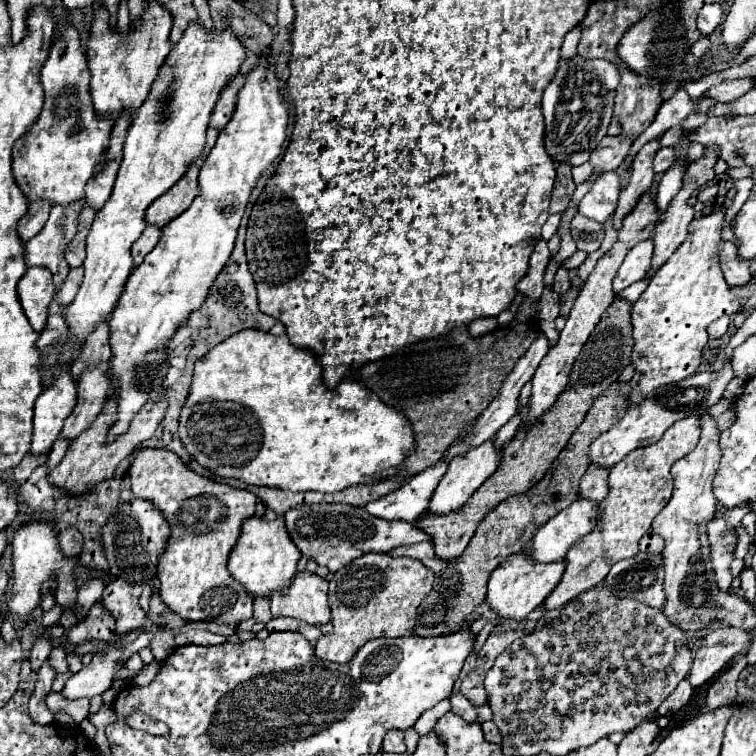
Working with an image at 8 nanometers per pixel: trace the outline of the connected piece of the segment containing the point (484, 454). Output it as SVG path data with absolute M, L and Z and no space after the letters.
M490 438L488 442L484 442L484 444L468 450L466 454L454 456L452 462L448 464L448 470L442 476L438 488L434 490L434 496L430 500L428 510L430 512L436 512L436 514L448 514L448 512L460 508L498 470L500 460L502 460L502 452L494 446L494 438Z

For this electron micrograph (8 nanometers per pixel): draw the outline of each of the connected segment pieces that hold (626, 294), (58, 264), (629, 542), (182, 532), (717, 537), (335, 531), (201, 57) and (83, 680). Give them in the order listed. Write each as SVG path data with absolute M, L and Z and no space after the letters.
M640 280L640 282L636 282L636 284L632 284L632 286L628 286L624 292L620 292L618 296L622 298L622 300L626 300L626 302L630 302L630 304L634 304L638 298L640 298L640 294L646 290L646 286L648 286L648 280Z
M86 200L72 202L70 206L54 206L44 228L26 242L26 264L48 266L56 289L64 284L70 272L70 266L64 260L64 252L78 232L78 216L84 204Z
M688 416L684 420L678 420L672 428L668 428L656 444L630 452L620 464L616 464L610 470L610 494L600 502L600 516L596 528L568 550L566 572L560 584L546 596L542 604L544 610L562 608L580 592L598 586L616 562L638 554L640 538L648 532L656 514L670 502L674 490L670 474L672 464L682 456L690 454L696 448L698 438L698 418Z
M142 448L136 454L134 462L130 464L128 476L130 476L134 496L156 504L172 528L172 536L168 540L166 552L160 556L160 564L158 564L162 602L172 612L180 614L182 618L186 618L190 622L202 620L202 622L216 622L216 624L240 624L242 620L252 618L254 598L246 592L246 588L242 588L242 584L238 584L230 576L226 564L228 564L228 556L240 536L240 526L242 526L244 518L248 520L254 516L256 496L252 492L238 490L228 484L220 484L220 482L214 482L210 478L196 474L180 460L180 456L176 456L174 452L164 450L164 448Z
M714 518L708 522L708 540L710 540L710 560L716 570L716 584L722 590L728 590L732 584L730 562L734 560L736 550L736 530L724 518Z
M312 504L298 506L284 514L286 528L292 542L306 558L314 558L320 566L328 566L330 572L338 572L354 558L366 552L388 554L392 548L414 544L420 540L430 540L420 528L400 520L382 520L368 514L364 508L356 508L350 504Z
M192 22L188 26L182 40L168 54L164 68L160 68L160 76L156 84L152 84L148 100L144 100L140 112L136 112L132 120L124 142L124 160L120 164L112 196L104 208L98 210L86 240L84 282L74 302L66 306L64 312L64 320L70 330L68 342L58 362L52 368L42 370L46 386L50 386L60 368L72 360L76 348L82 346L88 332L92 332L92 328L106 320L112 308L116 308L124 284L132 272L130 246L146 228L146 208L158 196L168 192L204 154L212 108L226 82L238 74L238 68L246 56L246 48L230 28L218 28L214 40L210 34L212 32L204 30L200 22Z
M142 630L140 636L124 646L106 646L100 654L92 656L92 662L84 666L78 674L70 676L62 696L64 698L94 698L98 694L104 694L106 690L112 688L112 678L114 674L124 668L126 660L136 654L140 648L148 646L152 640L152 632Z

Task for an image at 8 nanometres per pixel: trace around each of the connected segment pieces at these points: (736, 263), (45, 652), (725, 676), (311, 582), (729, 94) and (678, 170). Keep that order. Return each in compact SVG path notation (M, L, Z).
M732 242L722 244L720 252L720 266L726 276L728 286L746 286L752 282L752 272L750 272L750 262L738 258L736 246Z
M38 636L32 650L30 650L30 662L32 662L32 668L38 670L42 666L42 662L50 656L50 650L52 650L52 640L48 636Z
M742 656L742 658L738 658L726 672L722 672L722 674L714 680L714 684L712 684L710 690L708 690L708 698L706 698L706 706L708 706L710 710L714 710L714 708L718 708L718 706L726 706L726 704L730 704L730 702L736 698L738 672L744 670L746 664L748 664L748 662L746 662L746 658Z
M296 572L286 592L274 592L270 598L272 616L290 616L308 624L326 624L330 620L328 608L328 580L314 572Z
M750 78L732 80L732 82L722 82L718 86L708 88L706 96L710 96L716 102L730 102L730 100L736 100L736 98L744 96L750 88L752 88L752 80Z
M676 164L660 180L658 192L656 192L656 204L658 204L660 212L666 212L670 200L680 192L680 188L682 188L682 176L684 176L684 166Z

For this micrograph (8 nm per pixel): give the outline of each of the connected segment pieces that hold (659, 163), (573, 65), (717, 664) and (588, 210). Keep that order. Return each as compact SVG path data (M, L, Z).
M660 148L660 152L656 154L654 158L654 170L656 172L664 172L666 168L670 168L670 164L676 162L676 154L674 154L674 148Z
M576 54L570 60L560 62L554 78L544 88L542 98L542 112L546 122L544 146L556 166L580 166L590 160L590 154L600 146L614 116L618 84L620 70L608 60L588 60Z
M716 628L710 630L702 646L698 648L692 670L690 670L690 686L698 688L704 682L708 682L716 672L724 668L726 662L730 662L742 648L746 650L748 644L752 642L752 632L740 630L740 628Z
M616 170L600 174L590 192L580 202L580 214L604 224L606 218L616 210L620 196L620 178Z

